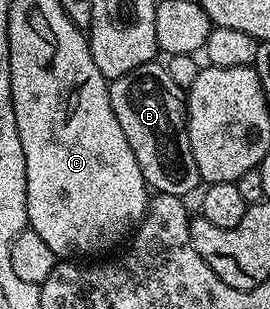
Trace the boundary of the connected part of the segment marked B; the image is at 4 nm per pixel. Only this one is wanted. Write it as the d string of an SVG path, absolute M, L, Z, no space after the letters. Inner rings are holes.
M152 60L127 75L112 78L109 98L115 119L119 119L119 127L123 127L123 135L127 135L131 151L135 151L146 185L157 193L185 199L196 185L202 184L199 167L195 167L195 155L191 155L187 97L175 79L171 79L168 68L157 64Z

